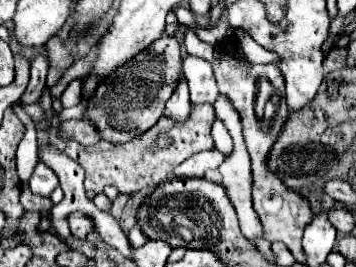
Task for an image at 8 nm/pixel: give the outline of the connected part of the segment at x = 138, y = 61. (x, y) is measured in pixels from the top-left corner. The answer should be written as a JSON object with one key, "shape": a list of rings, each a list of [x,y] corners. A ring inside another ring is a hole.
{"shape":[[[163,35],[157,41],[153,41],[149,47],[151,49],[143,49],[125,65],[121,65],[115,73],[111,73],[95,89],[95,93],[87,103],[85,115],[95,125],[103,141],[121,145],[151,129],[163,117],[165,103],[179,85],[183,71],[183,55],[181,55],[179,39]],[[105,107],[109,111],[105,111]]]}

